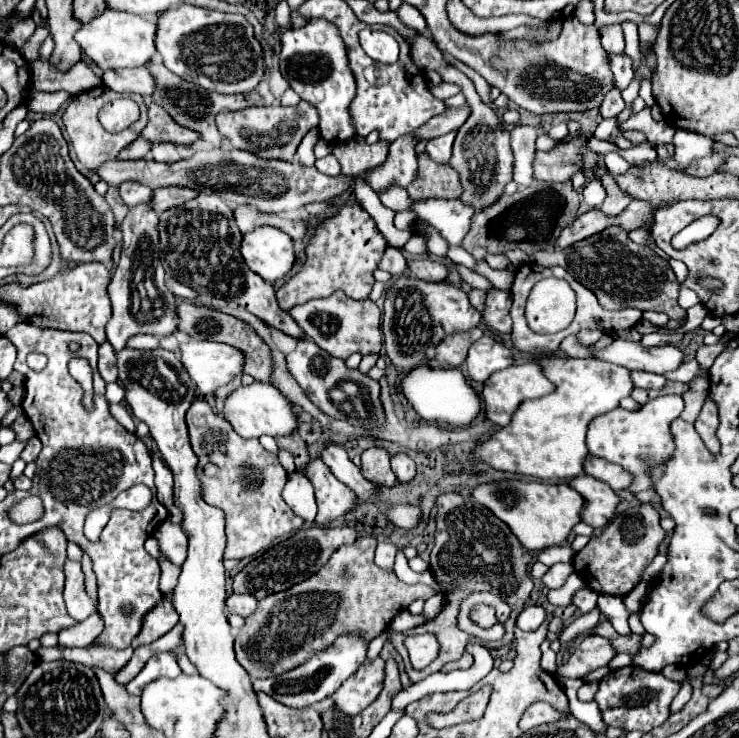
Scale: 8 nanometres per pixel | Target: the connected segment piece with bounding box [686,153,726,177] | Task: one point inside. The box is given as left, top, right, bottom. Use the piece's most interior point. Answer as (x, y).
(707, 166)

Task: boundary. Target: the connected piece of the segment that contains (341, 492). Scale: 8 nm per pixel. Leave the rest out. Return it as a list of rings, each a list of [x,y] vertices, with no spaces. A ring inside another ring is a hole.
[[[320,457],[310,461],[303,473],[309,478],[314,487],[314,495],[318,507],[316,523],[328,525],[342,515],[354,511],[360,501],[358,497],[342,483],[338,481],[328,465]]]

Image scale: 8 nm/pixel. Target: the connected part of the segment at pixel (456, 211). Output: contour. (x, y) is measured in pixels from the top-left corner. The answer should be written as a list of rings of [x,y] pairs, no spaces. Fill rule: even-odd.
[[[416,199],[410,205],[410,211],[418,215],[418,219],[428,221],[434,225],[440,235],[454,247],[460,247],[468,229],[470,229],[470,219],[476,213],[472,207],[464,205],[458,199]]]

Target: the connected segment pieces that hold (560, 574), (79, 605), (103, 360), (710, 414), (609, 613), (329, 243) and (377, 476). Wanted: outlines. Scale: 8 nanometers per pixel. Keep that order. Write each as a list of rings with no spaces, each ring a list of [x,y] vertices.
[[[556,563],[548,569],[548,573],[542,577],[542,583],[548,587],[548,589],[558,589],[566,583],[568,575],[574,571],[572,563]]]
[[[66,559],[64,575],[66,575],[64,601],[66,601],[68,613],[76,621],[84,621],[88,615],[92,615],[96,611],[96,603],[86,595],[84,573],[80,569],[80,563],[72,561],[72,559]]]
[[[108,341],[102,343],[98,353],[100,353],[100,359],[98,359],[98,371],[100,371],[102,379],[104,379],[106,383],[116,381],[116,377],[118,377],[118,367],[116,367],[116,353],[114,353],[112,345],[108,345]]]
[[[706,399],[706,403],[704,403],[704,407],[702,407],[702,411],[700,411],[694,427],[696,427],[698,435],[702,437],[704,445],[713,454],[717,454],[720,451],[720,443],[715,438],[718,425],[718,407],[716,407],[716,403],[712,399]]]
[[[600,594],[597,605],[620,635],[630,634],[631,631],[628,624],[630,613],[625,608],[622,597]]]
[[[346,203],[338,215],[316,227],[316,235],[306,247],[308,259],[304,267],[276,291],[276,299],[286,311],[292,305],[300,305],[314,297],[328,297],[334,291],[344,291],[352,299],[366,299],[374,285],[372,273],[378,269],[386,249],[388,245],[376,229],[374,219],[360,205]]]
[[[370,447],[362,453],[362,473],[372,483],[382,487],[392,487],[396,483],[396,475],[390,469],[390,451],[384,447]]]

